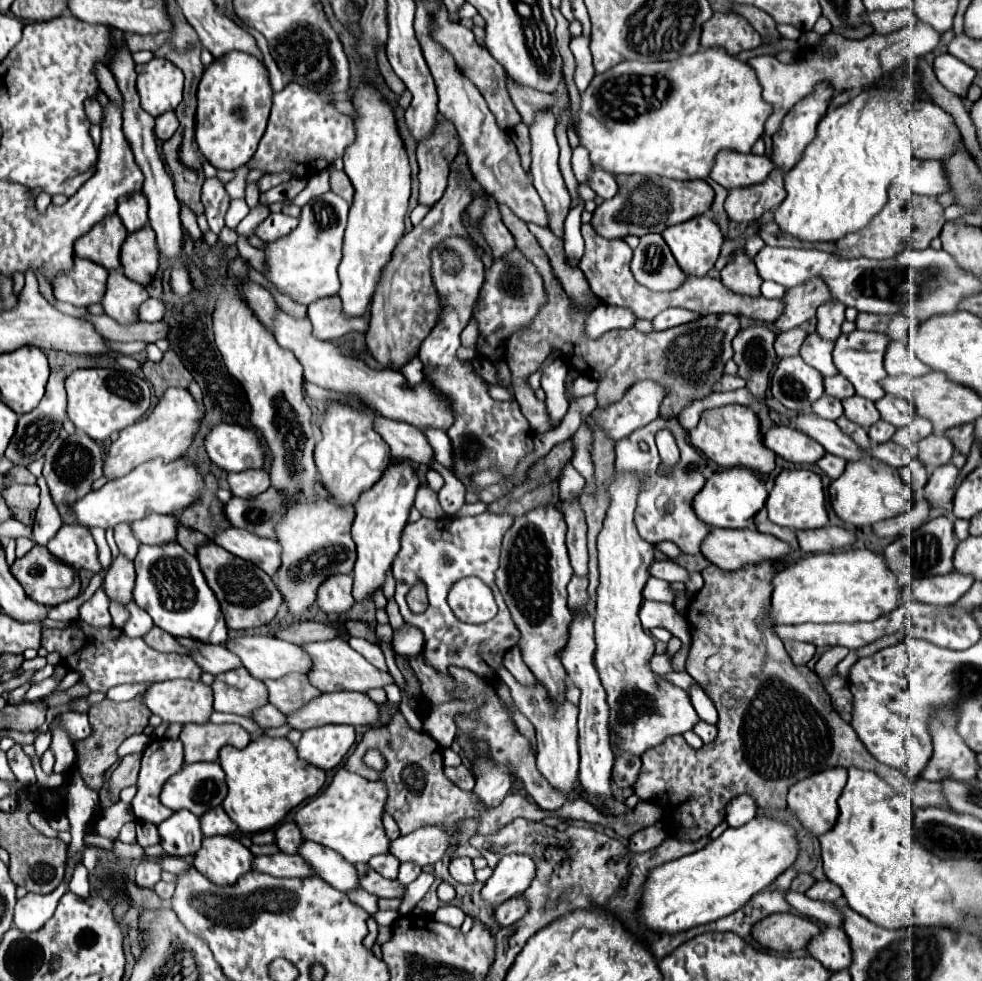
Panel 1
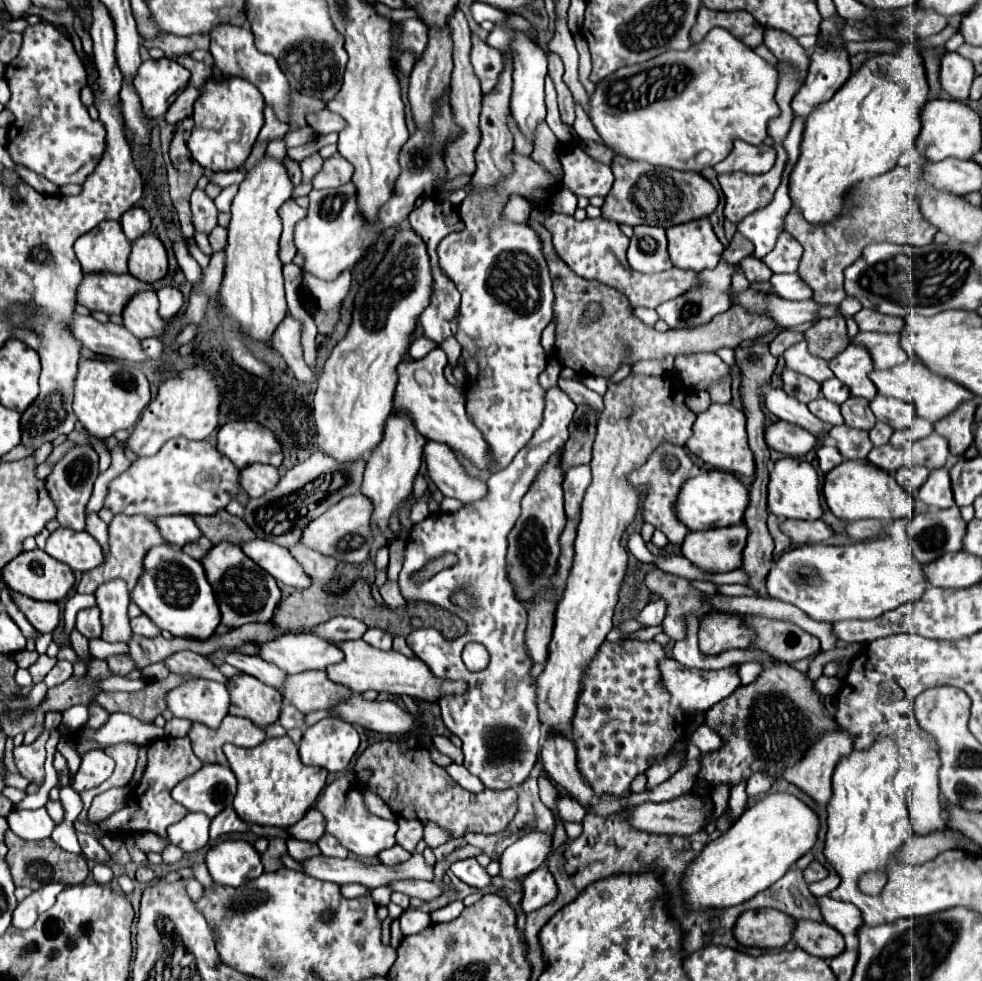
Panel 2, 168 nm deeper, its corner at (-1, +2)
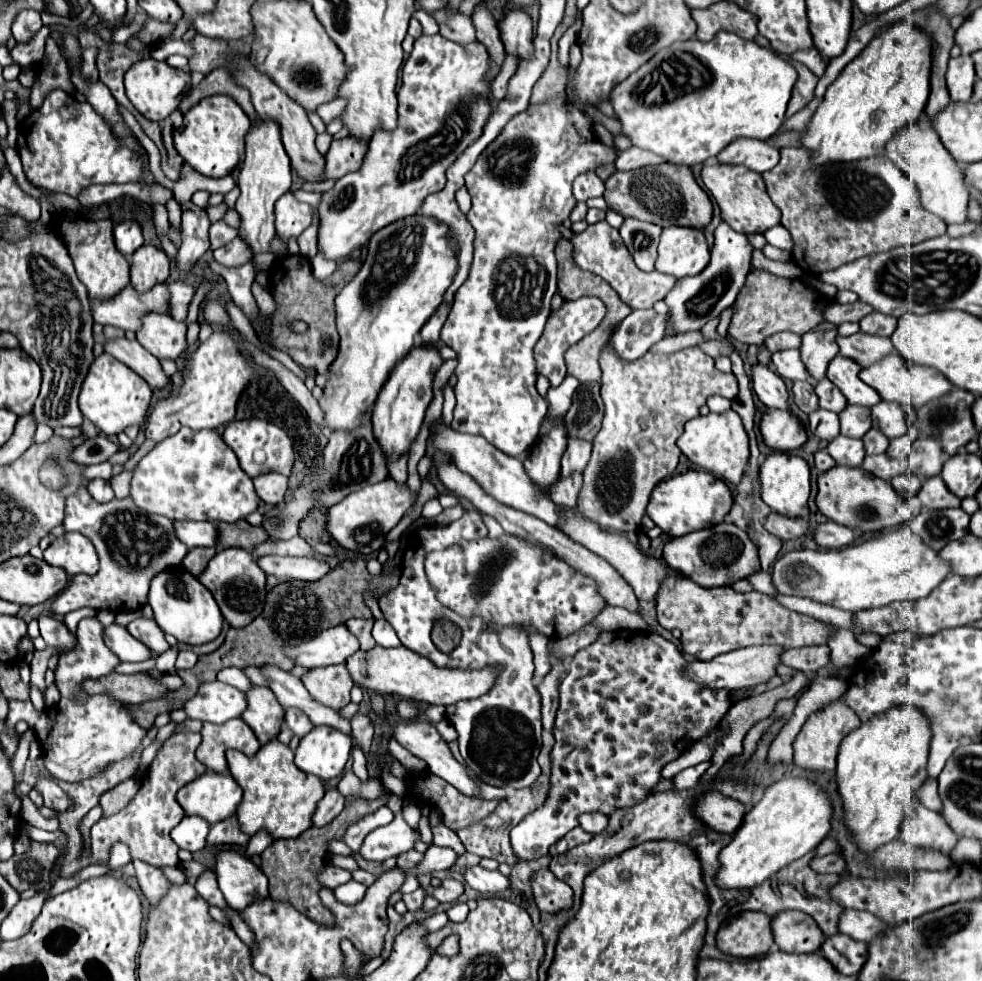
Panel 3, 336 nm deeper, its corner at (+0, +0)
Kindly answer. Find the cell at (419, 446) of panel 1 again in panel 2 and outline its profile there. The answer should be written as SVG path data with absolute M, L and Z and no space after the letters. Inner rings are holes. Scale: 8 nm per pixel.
M426 439L424 461L428 465L430 479L436 483L444 497L454 497L462 503L472 503L486 497L484 479L468 477L448 445Z

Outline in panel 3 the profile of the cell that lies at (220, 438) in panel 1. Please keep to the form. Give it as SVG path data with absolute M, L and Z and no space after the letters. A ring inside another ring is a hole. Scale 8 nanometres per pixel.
M245 419L245 421L231 421L225 427L223 441L235 451L241 469L249 477L257 477L263 473L281 473L281 475L291 475L293 469L293 439L275 423L271 421L261 421L261 419Z

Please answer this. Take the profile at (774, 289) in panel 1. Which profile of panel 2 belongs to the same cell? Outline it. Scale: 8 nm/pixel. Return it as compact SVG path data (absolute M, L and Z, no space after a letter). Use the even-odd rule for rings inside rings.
M798 273L772 275L770 285L772 285L774 293L778 293L784 299L810 299L812 297L812 289L798 277Z

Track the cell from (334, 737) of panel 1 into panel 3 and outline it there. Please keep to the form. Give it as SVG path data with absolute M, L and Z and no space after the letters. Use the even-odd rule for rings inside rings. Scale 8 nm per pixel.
M313 727L295 749L295 765L323 781L339 777L351 755L353 739L331 727Z

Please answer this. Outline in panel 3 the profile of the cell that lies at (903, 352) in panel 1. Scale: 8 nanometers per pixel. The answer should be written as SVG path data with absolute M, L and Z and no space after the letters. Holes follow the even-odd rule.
M855 333L849 337L837 335L837 345L843 357L857 361L861 367L869 367L877 363L881 357L885 357L885 353L895 351L889 337L867 335L867 333Z

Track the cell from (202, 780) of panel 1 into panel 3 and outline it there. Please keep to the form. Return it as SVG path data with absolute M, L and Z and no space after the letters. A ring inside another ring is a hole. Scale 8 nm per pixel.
M207 771L199 779L181 787L177 801L187 815L199 815L213 825L235 815L241 795L243 791L231 775Z

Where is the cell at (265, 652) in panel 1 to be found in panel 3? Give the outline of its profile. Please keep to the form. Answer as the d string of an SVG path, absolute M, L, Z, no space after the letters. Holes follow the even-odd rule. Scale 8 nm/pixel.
M337 625L337 627L321 631L321 635L285 653L293 657L297 665L315 669L315 667L345 663L347 657L351 657L355 651L359 651L357 637L345 625Z

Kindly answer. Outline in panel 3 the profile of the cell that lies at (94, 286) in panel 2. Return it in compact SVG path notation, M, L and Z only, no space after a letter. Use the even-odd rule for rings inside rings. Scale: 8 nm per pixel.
M159 283L147 293L137 293L129 285L113 299L93 303L95 323L113 325L123 331L139 331L141 317L147 313L169 313L167 283Z

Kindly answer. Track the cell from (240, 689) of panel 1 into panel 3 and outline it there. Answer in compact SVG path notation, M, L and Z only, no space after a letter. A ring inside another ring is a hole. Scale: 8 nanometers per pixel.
M255 685L251 691L247 691L247 701L249 707L241 719L253 729L259 743L265 745L279 735L285 711L269 687Z

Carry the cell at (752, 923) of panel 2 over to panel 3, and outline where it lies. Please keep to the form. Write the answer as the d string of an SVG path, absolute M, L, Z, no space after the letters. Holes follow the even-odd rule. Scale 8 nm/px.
M743 911L729 919L715 935L717 949L733 957L759 957L773 945L771 917L757 911Z

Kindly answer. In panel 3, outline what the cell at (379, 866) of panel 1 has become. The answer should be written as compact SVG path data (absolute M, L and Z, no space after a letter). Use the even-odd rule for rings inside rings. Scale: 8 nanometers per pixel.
M409 851L409 853L405 853L405 855L399 855L397 857L397 867L401 867L401 869L413 869L417 863L421 863L421 859L423 859L423 853L419 853L419 851Z

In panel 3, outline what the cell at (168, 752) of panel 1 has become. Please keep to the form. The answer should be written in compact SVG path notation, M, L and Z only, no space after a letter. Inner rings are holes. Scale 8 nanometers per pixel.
M191 731L171 735L163 743L161 751L157 753L157 757L153 759L149 767L149 775L141 783L141 789L135 795L135 799L129 803L129 807L119 811L113 817L99 819L91 827L91 859L93 859L91 863L107 863L111 847L115 843L123 843L129 847L133 861L139 859L153 867L177 867L179 865L179 857L177 857L179 847L169 837L169 831L185 817L185 811L175 799L177 791L207 771L207 767L199 763L195 757L195 749L199 747L199 743L201 743L201 735L191 733Z

